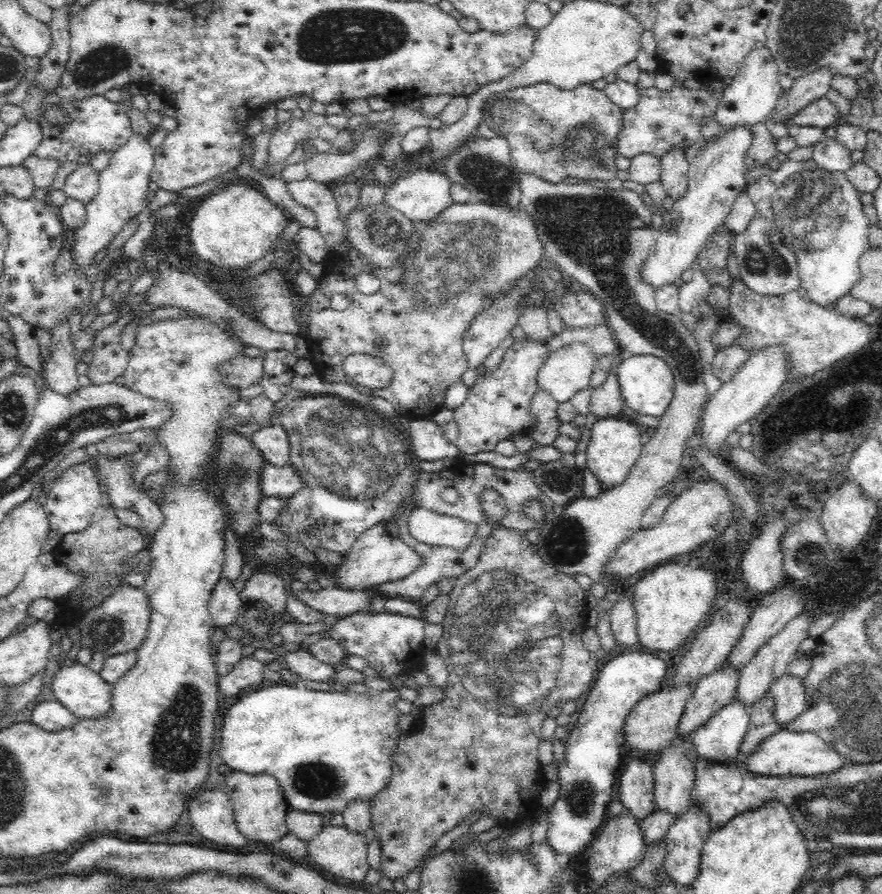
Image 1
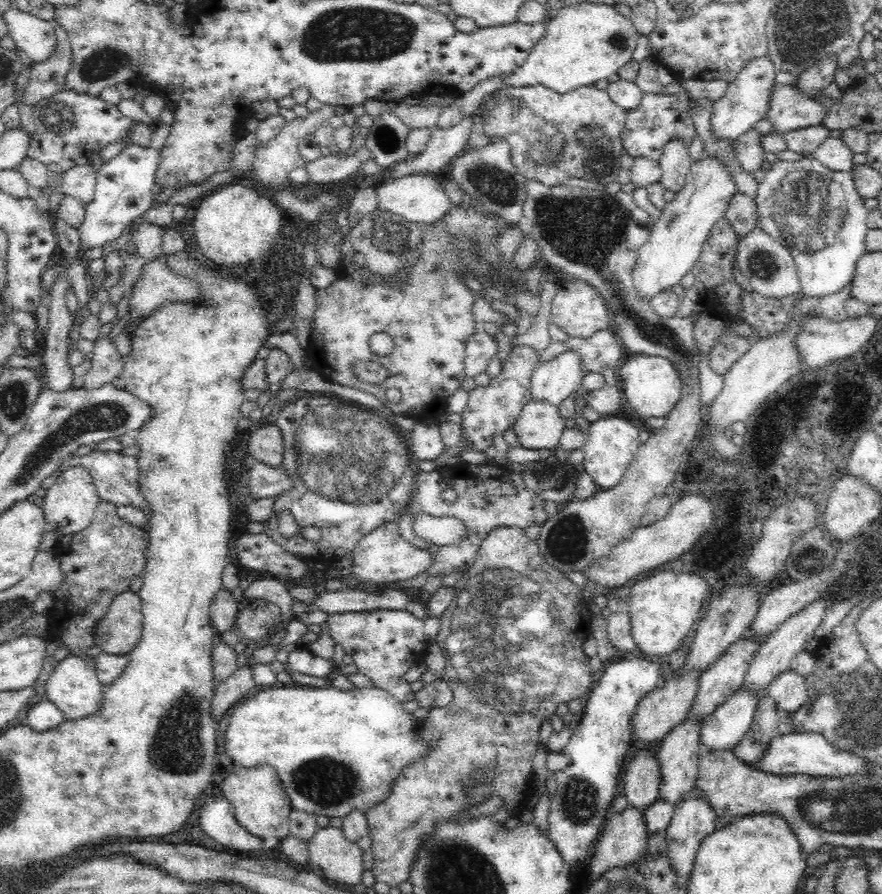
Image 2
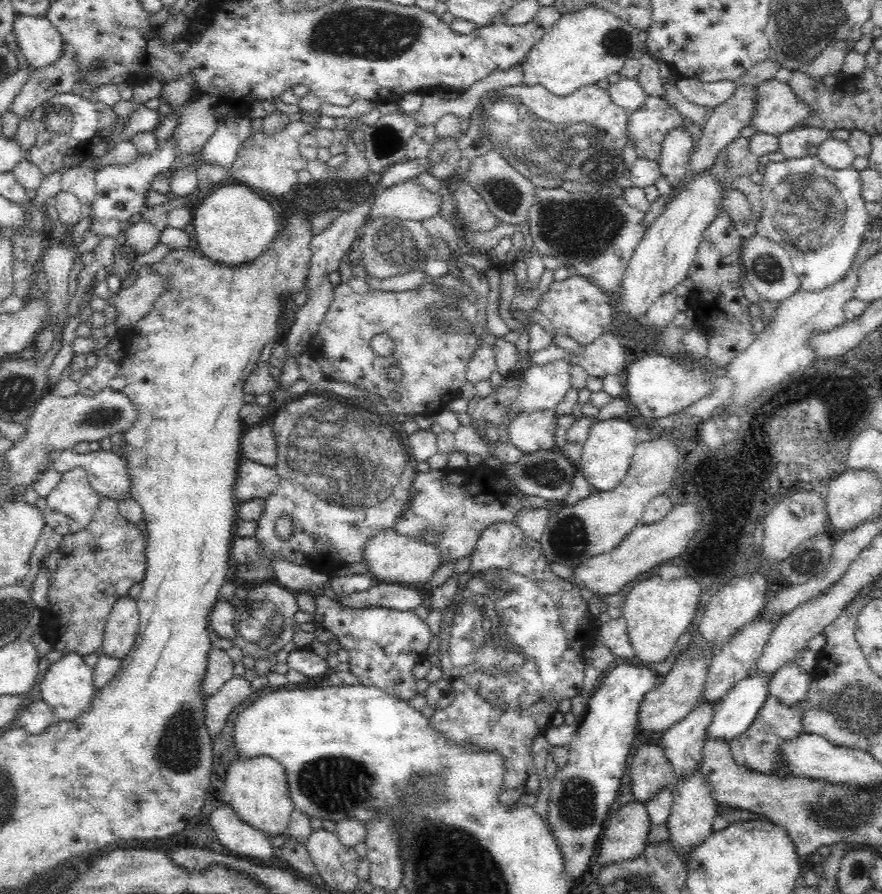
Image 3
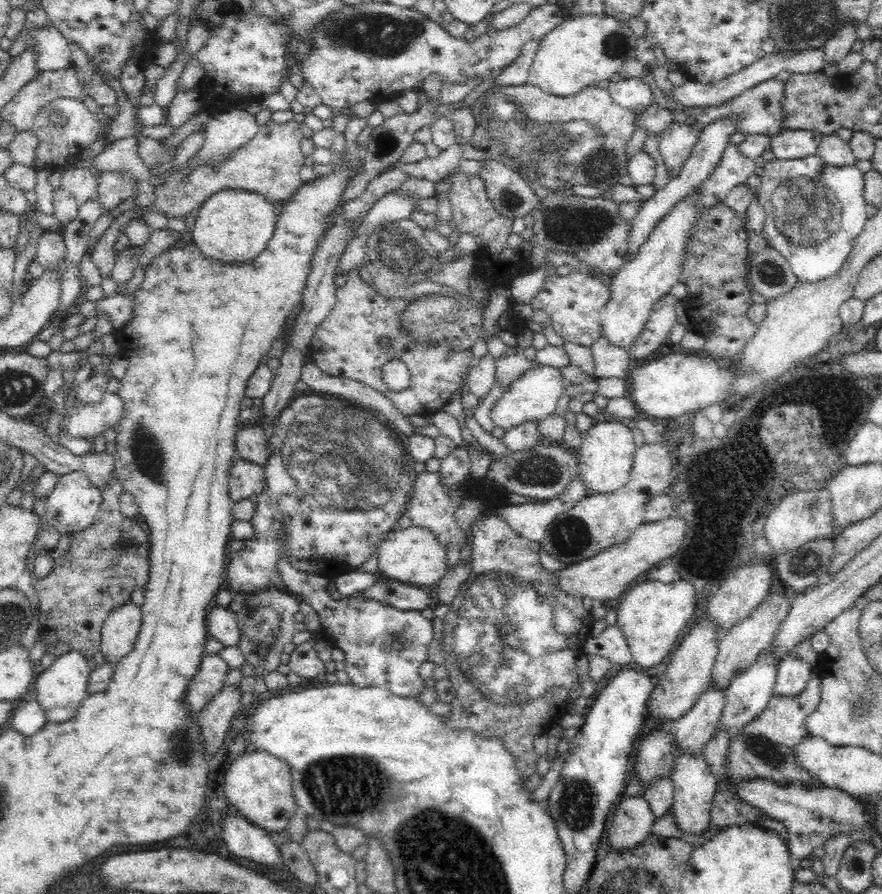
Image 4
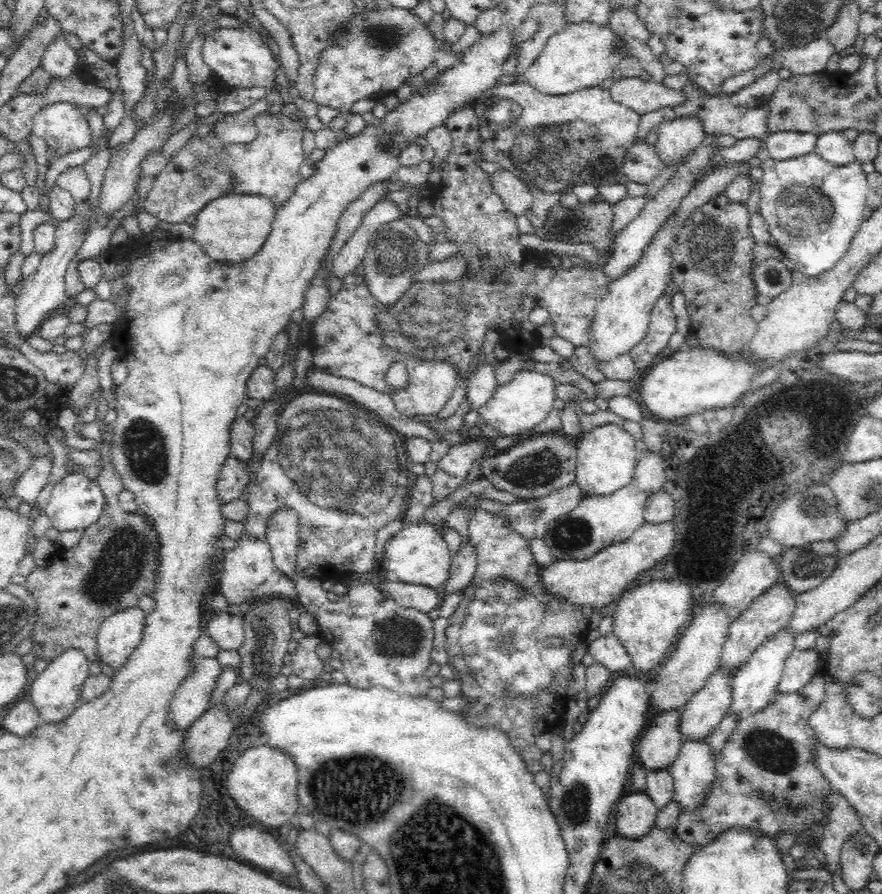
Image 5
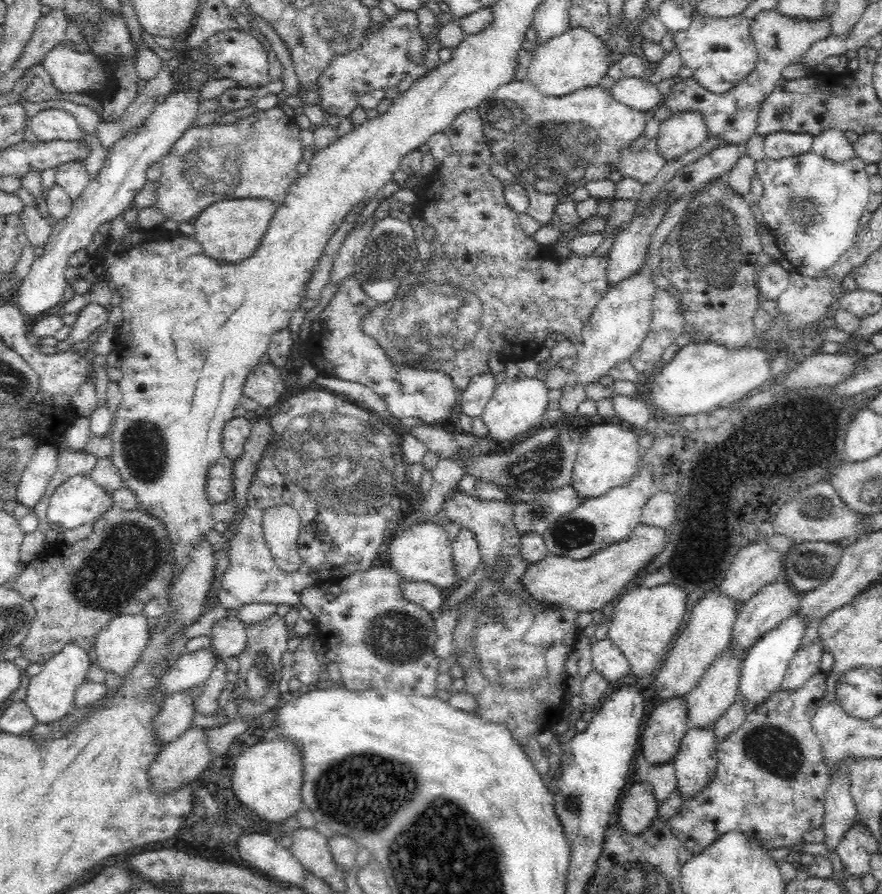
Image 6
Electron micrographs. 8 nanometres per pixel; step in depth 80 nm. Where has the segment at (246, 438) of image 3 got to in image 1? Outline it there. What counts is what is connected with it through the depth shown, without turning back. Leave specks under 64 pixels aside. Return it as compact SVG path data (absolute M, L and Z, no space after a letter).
M275 421L271 426L252 434L254 447L262 454L264 462L280 467L288 464L289 438L283 427Z

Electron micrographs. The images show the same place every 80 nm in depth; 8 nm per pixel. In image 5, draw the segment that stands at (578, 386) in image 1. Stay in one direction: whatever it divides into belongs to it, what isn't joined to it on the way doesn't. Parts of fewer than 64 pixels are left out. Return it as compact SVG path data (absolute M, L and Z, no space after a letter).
M518 371L510 382L497 386L492 398L479 408L479 416L500 436L516 436L531 431L547 418L553 408L554 382L552 377L538 372Z

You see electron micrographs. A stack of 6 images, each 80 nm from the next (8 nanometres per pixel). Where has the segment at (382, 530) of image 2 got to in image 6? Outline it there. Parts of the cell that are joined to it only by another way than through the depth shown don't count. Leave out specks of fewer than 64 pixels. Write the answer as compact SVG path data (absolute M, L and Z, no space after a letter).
M438 522L418 523L391 537L390 562L404 581L429 582L440 589L455 588L458 573L454 569L451 542L448 533Z

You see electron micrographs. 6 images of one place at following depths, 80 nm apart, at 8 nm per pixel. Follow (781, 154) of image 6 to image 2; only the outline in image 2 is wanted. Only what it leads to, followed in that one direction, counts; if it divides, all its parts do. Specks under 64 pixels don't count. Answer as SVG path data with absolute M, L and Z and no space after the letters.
M807 126L798 130L785 132L784 145L790 152L801 154L802 156L812 156L813 152L830 137L830 129L825 126Z

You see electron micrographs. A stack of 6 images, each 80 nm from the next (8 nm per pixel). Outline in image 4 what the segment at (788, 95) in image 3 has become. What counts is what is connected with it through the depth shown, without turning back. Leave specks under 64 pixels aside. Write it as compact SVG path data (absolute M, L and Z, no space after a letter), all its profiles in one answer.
M775 76L770 80L765 80L760 84L756 84L754 88L742 92L739 96L731 99L729 102L718 104L718 106L692 106L685 107L682 112L693 118L700 126L705 127L711 122L720 119L736 119L736 130L742 135L755 135L760 133L764 136L774 136L779 130L782 130L782 107L780 102L784 99L784 83Z

